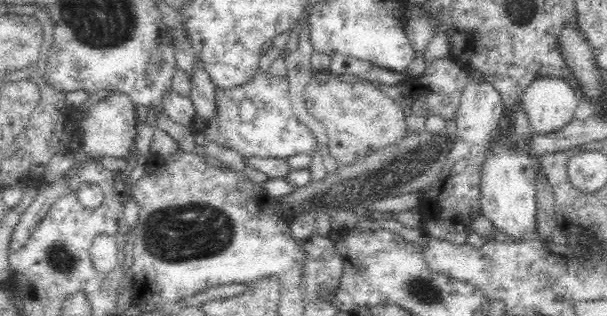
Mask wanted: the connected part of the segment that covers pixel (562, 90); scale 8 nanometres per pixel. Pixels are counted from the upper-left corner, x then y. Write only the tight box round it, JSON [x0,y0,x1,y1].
[520,74,578,133]

